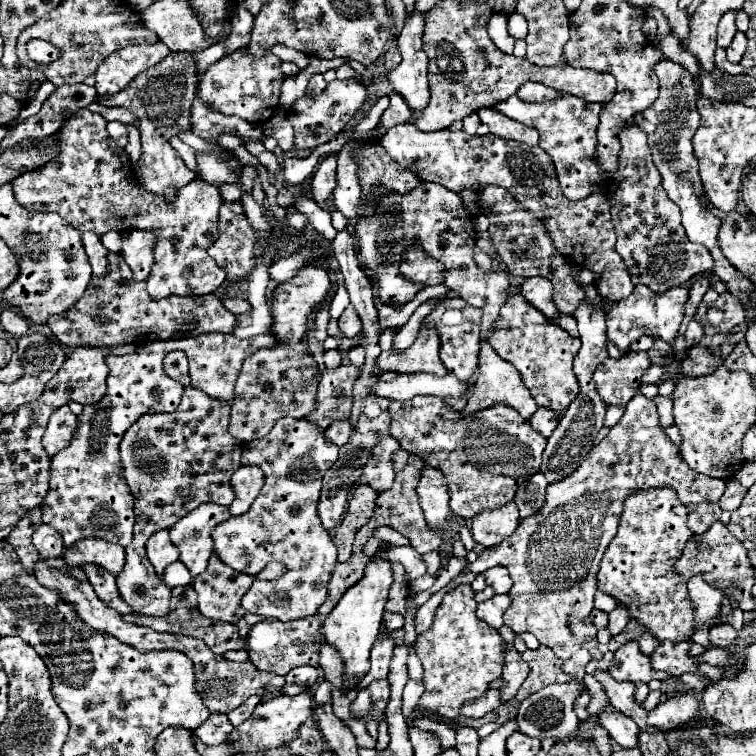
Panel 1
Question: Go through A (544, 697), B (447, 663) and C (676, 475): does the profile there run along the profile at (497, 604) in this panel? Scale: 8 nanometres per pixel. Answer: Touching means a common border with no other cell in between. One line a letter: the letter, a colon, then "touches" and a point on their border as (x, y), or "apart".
A: apart
B: touches (482, 620)
C: touches (507, 609)

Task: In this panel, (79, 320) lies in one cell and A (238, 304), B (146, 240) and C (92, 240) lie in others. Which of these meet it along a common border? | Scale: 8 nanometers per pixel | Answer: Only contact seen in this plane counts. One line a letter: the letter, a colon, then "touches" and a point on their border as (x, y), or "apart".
A: touches (227, 307)
B: touches (131, 270)
C: touches (107, 266)

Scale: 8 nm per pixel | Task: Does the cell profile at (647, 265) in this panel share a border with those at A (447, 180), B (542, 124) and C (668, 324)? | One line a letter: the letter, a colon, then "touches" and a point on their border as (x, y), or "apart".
A: touches (615, 241)
B: touches (608, 185)
C: touches (660, 292)

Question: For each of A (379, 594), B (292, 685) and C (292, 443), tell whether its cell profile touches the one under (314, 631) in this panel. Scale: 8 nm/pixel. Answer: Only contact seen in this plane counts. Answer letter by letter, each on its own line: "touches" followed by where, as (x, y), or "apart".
A: touches (322, 630)
B: touches (301, 665)
C: touches (290, 620)

